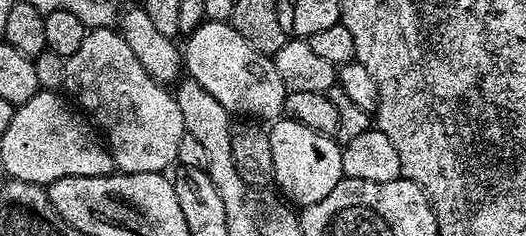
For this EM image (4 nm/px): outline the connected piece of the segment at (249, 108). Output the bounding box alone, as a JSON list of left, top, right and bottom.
[184,20,288,123]

